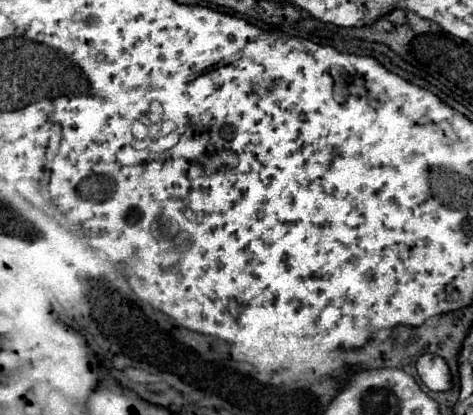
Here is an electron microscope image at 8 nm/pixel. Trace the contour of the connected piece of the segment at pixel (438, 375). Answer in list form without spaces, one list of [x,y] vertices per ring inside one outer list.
[[[422,355],[416,363],[422,383],[430,391],[448,391],[452,387],[452,373],[448,363],[438,355]]]

